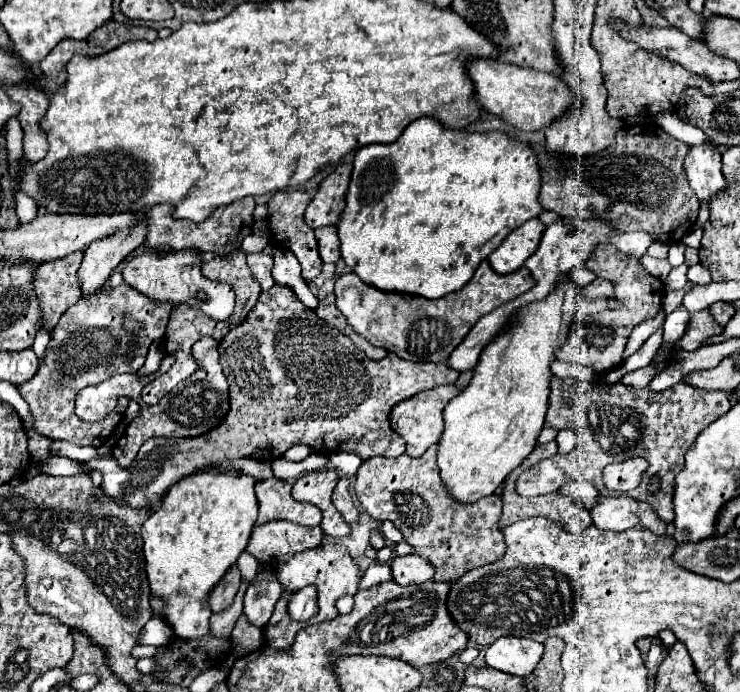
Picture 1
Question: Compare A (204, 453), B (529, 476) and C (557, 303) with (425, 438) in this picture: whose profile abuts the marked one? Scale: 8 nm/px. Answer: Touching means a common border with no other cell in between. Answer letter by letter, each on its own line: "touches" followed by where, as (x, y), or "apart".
A: touches (406, 399)
B: apart
C: touches (442, 415)

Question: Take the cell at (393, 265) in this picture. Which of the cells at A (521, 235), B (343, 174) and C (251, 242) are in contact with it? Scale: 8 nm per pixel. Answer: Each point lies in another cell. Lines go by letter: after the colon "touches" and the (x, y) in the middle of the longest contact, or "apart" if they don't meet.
A: touches (510, 233)
B: touches (345, 194)
C: apart

